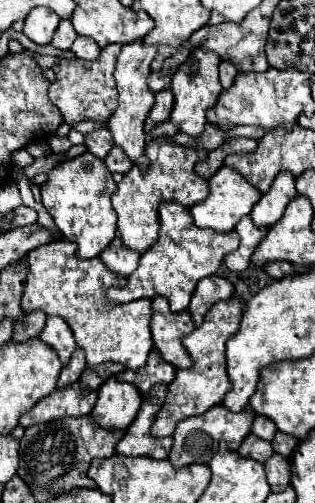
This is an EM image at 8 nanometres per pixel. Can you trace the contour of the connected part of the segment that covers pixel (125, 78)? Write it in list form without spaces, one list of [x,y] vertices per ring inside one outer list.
[[[142,40],[130,42],[130,44],[122,46],[122,52],[118,56],[118,62],[116,62],[116,70],[114,70],[120,98],[118,98],[118,108],[116,108],[114,116],[110,116],[110,120],[108,120],[108,126],[110,126],[110,132],[114,136],[114,144],[122,146],[122,150],[128,154],[128,158],[134,164],[138,164],[140,168],[144,168],[144,166],[148,168],[148,164],[150,164],[148,156],[144,154],[144,140],[146,140],[144,120],[154,106],[154,92],[146,84],[146,78],[150,74],[150,62],[154,60],[154,56],[156,56],[154,46],[146,46]]]

